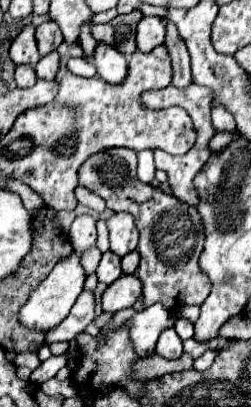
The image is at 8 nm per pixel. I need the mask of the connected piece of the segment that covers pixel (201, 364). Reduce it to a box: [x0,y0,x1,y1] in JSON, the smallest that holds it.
[194,350,218,372]

